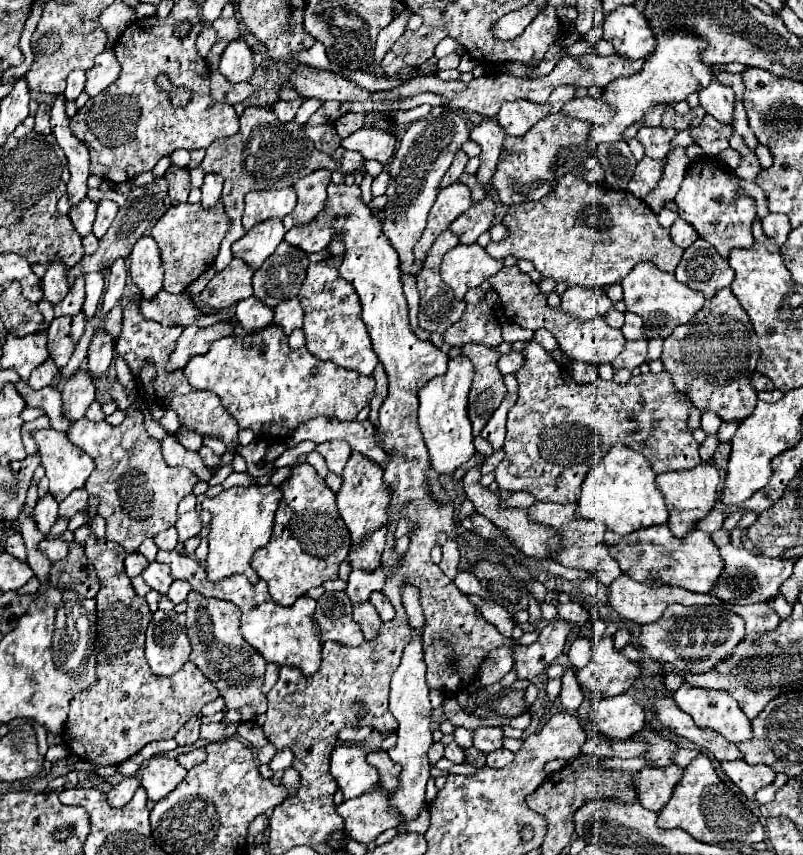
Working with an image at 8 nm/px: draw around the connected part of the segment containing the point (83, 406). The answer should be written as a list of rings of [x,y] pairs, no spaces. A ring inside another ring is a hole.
[[[80,368],[62,388],[66,418],[72,422],[80,420],[94,400],[94,392],[96,388],[94,388],[94,380],[90,378],[90,372],[86,368]]]

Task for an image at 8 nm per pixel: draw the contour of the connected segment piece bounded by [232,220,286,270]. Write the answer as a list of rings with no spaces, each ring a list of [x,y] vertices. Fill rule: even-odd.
[[[282,220],[260,222],[232,244],[232,254],[236,258],[242,258],[250,268],[258,270],[264,264],[264,260],[284,240],[284,234],[286,234],[286,228]]]

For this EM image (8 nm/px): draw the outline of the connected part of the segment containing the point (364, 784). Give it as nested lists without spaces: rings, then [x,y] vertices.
[[[339,744],[330,756],[330,772],[344,792],[344,800],[370,792],[378,782],[378,772],[366,762],[366,752],[352,744]]]

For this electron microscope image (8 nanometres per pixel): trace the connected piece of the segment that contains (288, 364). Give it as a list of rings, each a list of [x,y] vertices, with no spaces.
[[[270,326],[260,332],[242,336],[242,338],[222,338],[212,344],[210,352],[204,356],[190,358],[184,368],[184,376],[198,390],[210,390],[220,396],[224,408],[238,420],[240,428],[252,428],[258,440],[264,442],[280,442],[284,440],[300,422],[314,416],[328,416],[338,420],[354,420],[358,412],[370,404],[374,396],[374,378],[360,376],[360,372],[352,372],[336,366],[330,360],[314,358],[306,348],[290,350],[288,336],[278,328]]]

